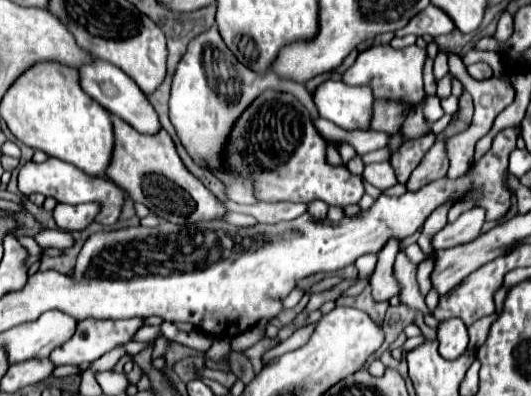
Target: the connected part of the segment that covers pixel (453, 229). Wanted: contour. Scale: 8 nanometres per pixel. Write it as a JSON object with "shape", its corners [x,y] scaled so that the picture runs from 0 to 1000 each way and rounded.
{"shape":[[[891,523],[887,533],[876,533],[864,543],[857,563],[842,563],[819,598],[815,598],[815,624],[823,629],[842,629],[853,619],[872,619],[891,609],[895,598],[906,593],[913,563],[913,528],[910,523]]]}

